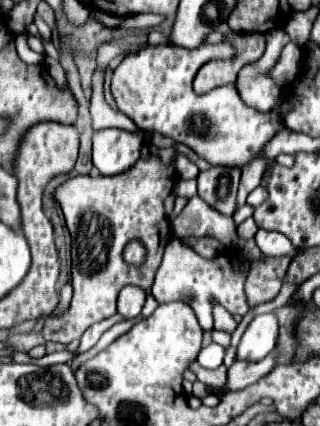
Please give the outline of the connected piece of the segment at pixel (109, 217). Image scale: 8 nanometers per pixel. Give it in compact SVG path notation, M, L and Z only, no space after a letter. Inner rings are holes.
M154 144L142 148L138 164L118 176L76 176L56 190L56 200L64 212L66 226L72 236L72 288L74 298L70 310L62 316L48 316L44 338L70 344L78 340L94 322L116 314L118 292L126 284L136 284L148 290L154 272L162 262L162 252L170 240L168 220L164 214L164 198L174 186L174 156L176 150L160 150ZM130 240L142 240L148 258L142 268L128 266L122 260L122 250Z

